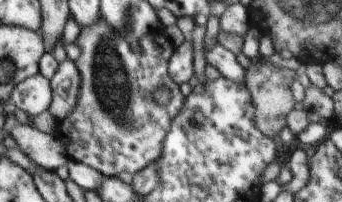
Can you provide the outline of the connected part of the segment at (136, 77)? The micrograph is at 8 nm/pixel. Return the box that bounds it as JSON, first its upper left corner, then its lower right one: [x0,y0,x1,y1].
[53,17,185,177]

